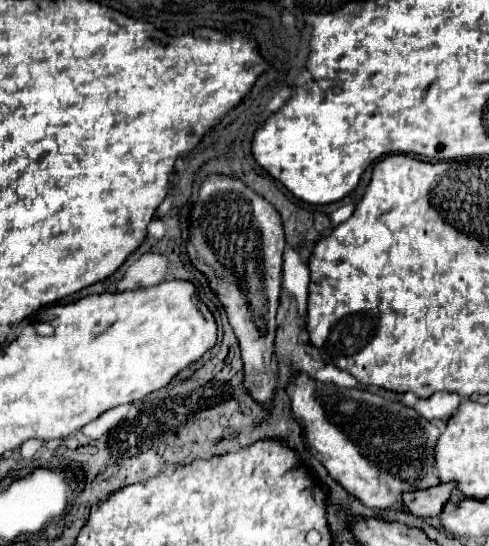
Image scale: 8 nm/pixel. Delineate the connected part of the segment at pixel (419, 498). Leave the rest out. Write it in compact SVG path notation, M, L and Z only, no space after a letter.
M440 483L432 489L416 491L416 493L404 493L404 507L420 517L438 517L444 509L444 505L450 501L450 497L456 493L458 483Z

